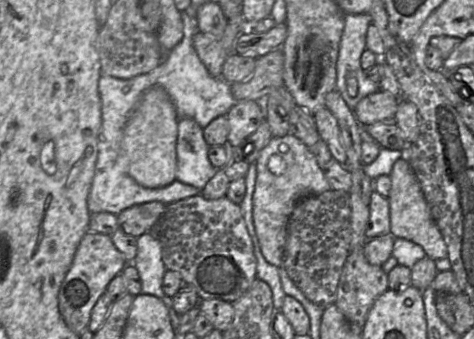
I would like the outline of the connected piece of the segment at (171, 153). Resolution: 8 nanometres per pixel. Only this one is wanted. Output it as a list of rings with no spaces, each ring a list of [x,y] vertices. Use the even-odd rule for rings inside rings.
[[[153,86],[143,94],[131,113],[123,134],[128,174],[138,185],[157,189],[176,180],[178,122],[175,106],[163,87]]]

